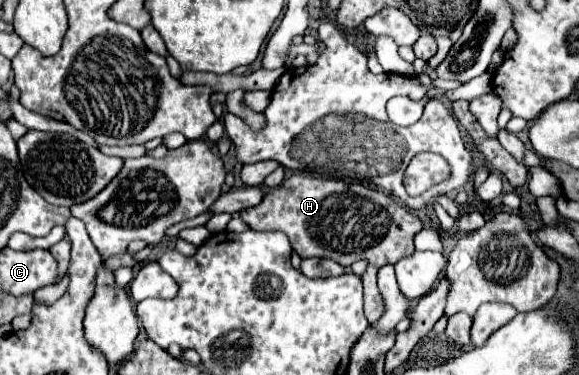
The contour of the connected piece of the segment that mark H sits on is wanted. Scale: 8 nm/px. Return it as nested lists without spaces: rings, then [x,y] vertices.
[[[294,174],[288,180],[284,180],[278,188],[270,190],[264,196],[262,204],[258,204],[254,208],[244,208],[240,212],[240,218],[252,230],[284,232],[290,238],[290,244],[300,258],[322,256],[322,258],[332,258],[342,266],[350,266],[352,262],[366,258],[370,264],[362,276],[362,280],[364,280],[364,314],[370,324],[374,324],[382,316],[382,296],[378,294],[376,272],[384,264],[396,264],[398,260],[412,256],[414,254],[412,240],[422,230],[422,220],[416,214],[408,212],[402,204],[390,202],[386,206],[380,206],[378,192],[372,188],[364,188],[360,184],[346,184],[342,180],[322,180],[322,178],[314,178],[314,176],[302,176],[302,174]]]

